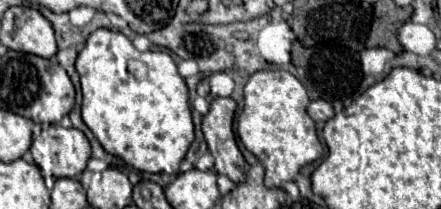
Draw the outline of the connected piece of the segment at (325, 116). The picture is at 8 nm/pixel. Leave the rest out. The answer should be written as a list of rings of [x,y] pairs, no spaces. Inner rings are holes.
[[[312,100],[308,104],[308,116],[318,122],[318,120],[330,120],[335,115],[332,103],[326,102],[326,100]]]

